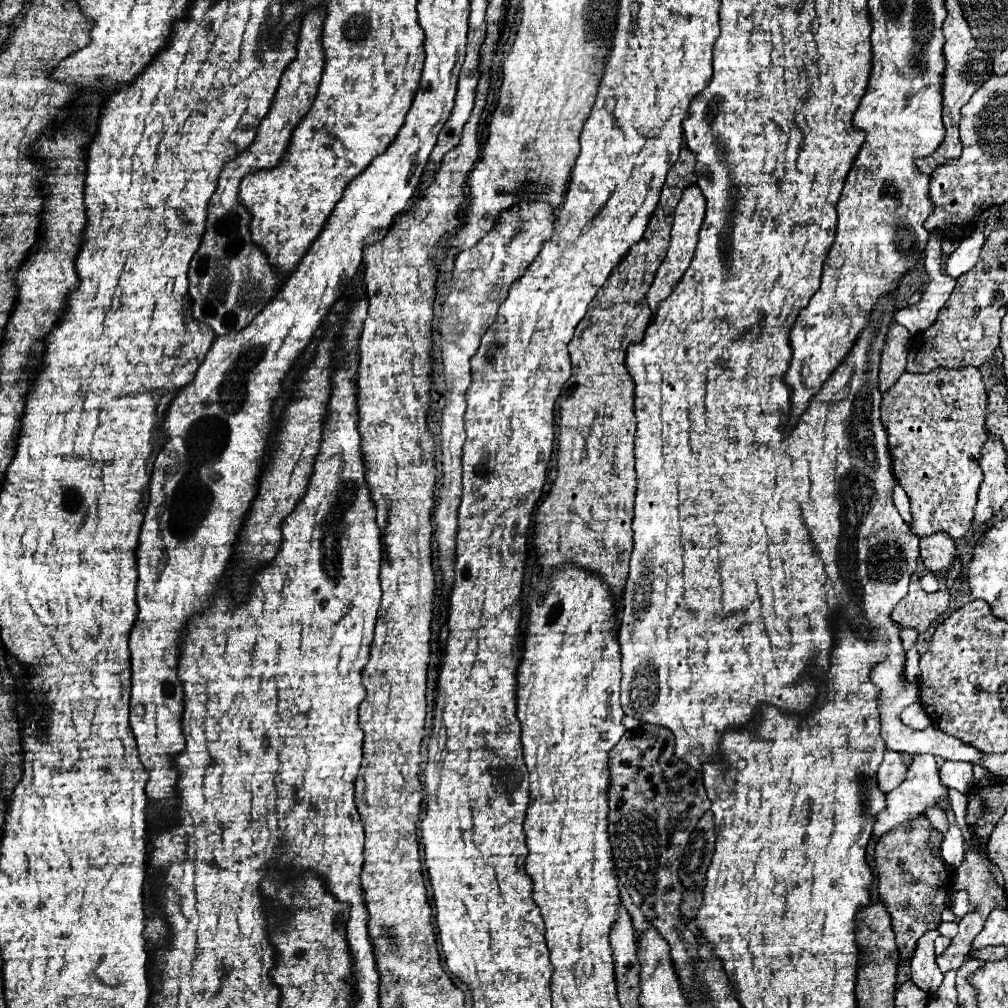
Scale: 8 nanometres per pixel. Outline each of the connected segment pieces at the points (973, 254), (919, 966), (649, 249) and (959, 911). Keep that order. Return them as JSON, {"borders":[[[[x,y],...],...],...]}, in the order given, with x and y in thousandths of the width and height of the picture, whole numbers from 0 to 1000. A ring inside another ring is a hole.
{"borders":[[[[964,228],[958,236],[952,238],[950,246],[942,252],[940,262],[938,262],[938,270],[944,276],[950,276],[952,272],[960,270],[970,258],[974,242],[976,242],[976,232],[972,228]]],[[[931,923],[919,925],[911,933],[911,940],[903,952],[903,958],[905,958],[903,972],[921,986],[929,984],[931,978],[935,976],[935,964],[929,956],[929,946],[927,946],[927,933],[929,931],[931,931]]],[[[683,147],[675,149],[675,159],[665,167],[655,200],[651,210],[647,212],[639,236],[629,242],[623,254],[613,262],[611,270],[601,278],[599,286],[591,292],[587,302],[583,304],[581,313],[571,323],[569,335],[563,341],[567,353],[567,375],[560,381],[558,391],[554,395],[556,403],[556,433],[554,433],[554,474],[534,502],[532,508],[532,558],[536,563],[552,563],[560,558],[567,556],[569,560],[591,567],[605,583],[609,593],[617,589],[619,575],[623,571],[623,556],[627,550],[627,514],[629,514],[629,490],[631,490],[631,468],[629,468],[629,429],[631,429],[631,413],[629,413],[629,381],[619,363],[621,345],[629,339],[635,339],[643,321],[645,321],[645,306],[641,302],[641,292],[649,280],[651,268],[661,256],[661,248],[665,242],[665,224],[669,218],[669,206],[677,194],[677,187],[690,181],[688,171],[690,157]]],[[[952,883],[952,885],[948,887],[948,893],[946,893],[946,899],[944,899],[944,905],[946,905],[950,911],[954,911],[954,909],[960,905],[960,887],[958,887],[956,883]]]]}

